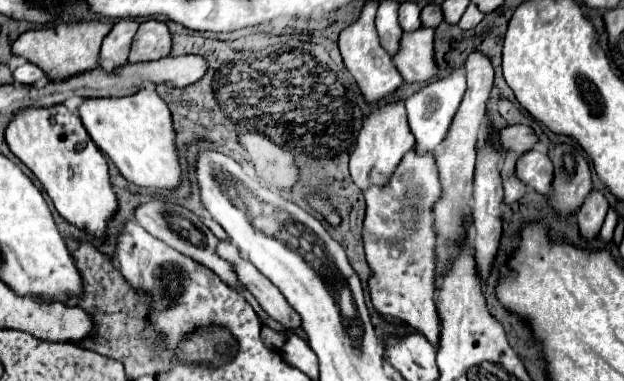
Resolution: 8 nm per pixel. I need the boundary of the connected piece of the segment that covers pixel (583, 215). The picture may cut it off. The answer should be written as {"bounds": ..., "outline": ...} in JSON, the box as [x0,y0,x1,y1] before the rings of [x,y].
{"bounds":[576,192,608,242],"outline":[[[592,192],[576,214],[578,230],[580,230],[580,236],[584,240],[590,242],[590,240],[598,238],[598,232],[604,224],[606,212],[608,212],[608,202],[604,200],[604,196],[598,194],[598,192]]]}

